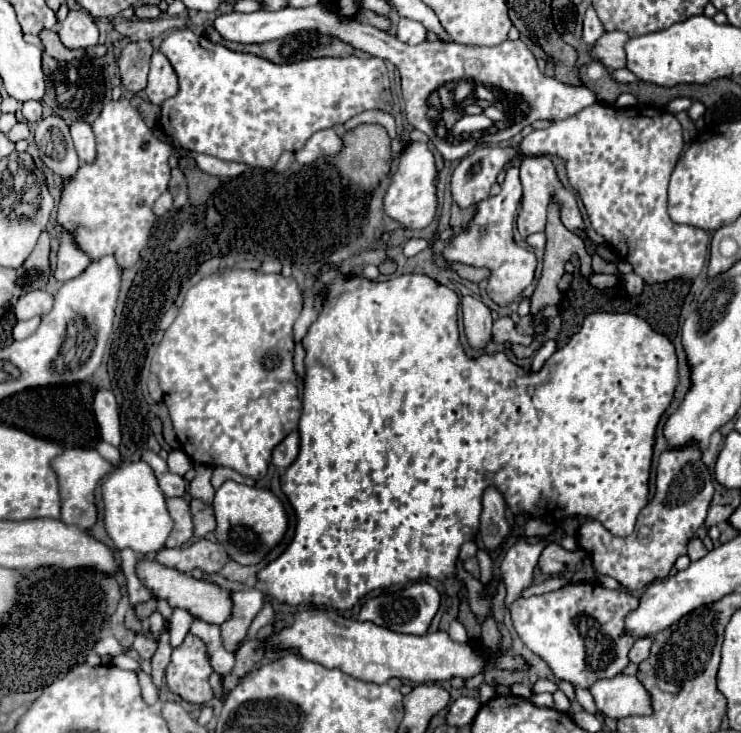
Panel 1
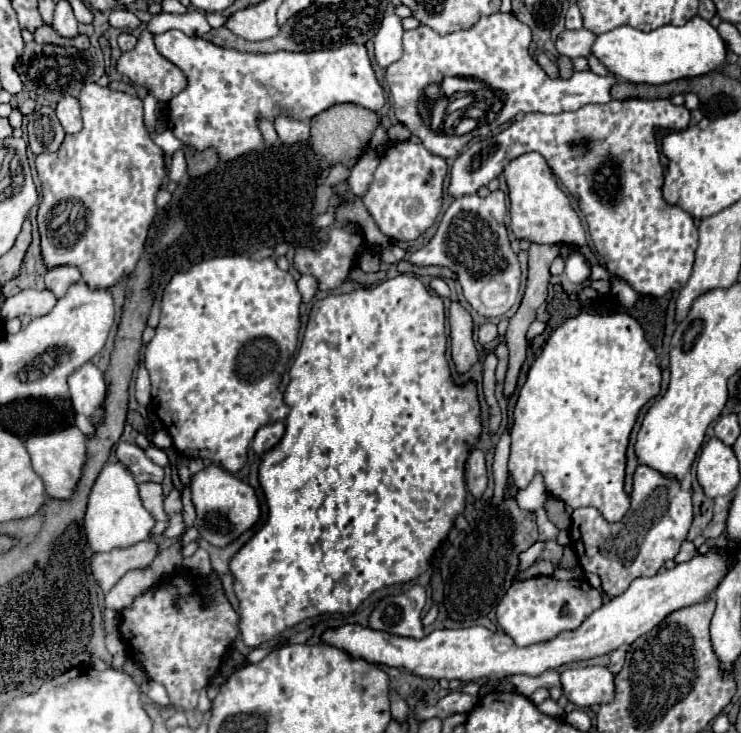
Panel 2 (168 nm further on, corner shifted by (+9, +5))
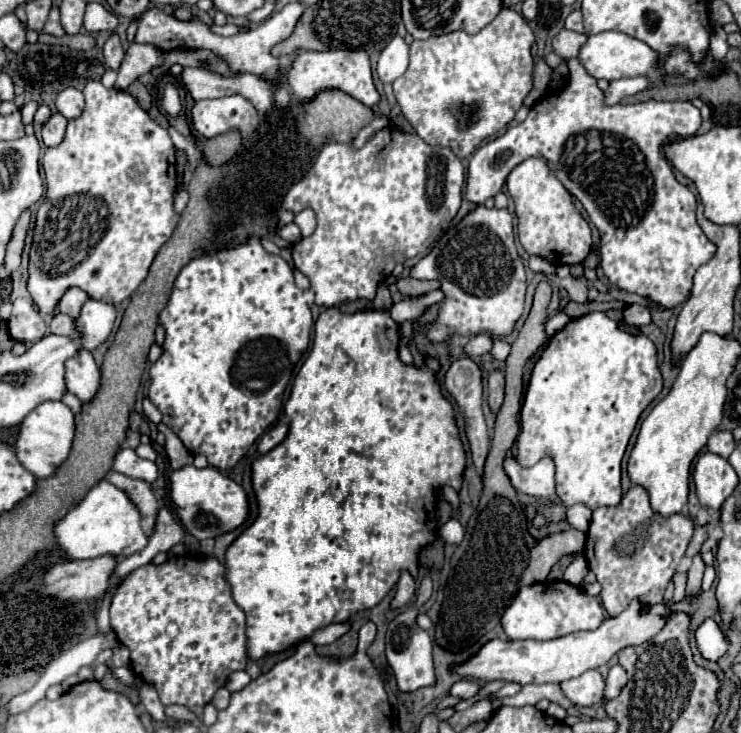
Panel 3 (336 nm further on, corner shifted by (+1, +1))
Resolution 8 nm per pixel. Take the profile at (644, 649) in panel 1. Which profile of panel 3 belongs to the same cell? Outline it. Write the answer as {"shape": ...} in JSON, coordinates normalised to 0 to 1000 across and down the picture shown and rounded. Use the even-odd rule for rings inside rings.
{"shape":[[[829,906],[818,922],[818,955],[834,950],[834,944],[845,936],[845,928],[848,928],[848,920],[845,914],[837,909],[837,906]]]}

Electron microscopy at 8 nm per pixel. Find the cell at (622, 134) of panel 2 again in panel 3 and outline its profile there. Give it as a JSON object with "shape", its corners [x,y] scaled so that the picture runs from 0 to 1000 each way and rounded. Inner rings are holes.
{"shape":[[[780,79],[767,82],[767,93],[769,104],[758,126],[734,131],[723,145],[718,145],[707,166],[688,172],[680,186],[656,194],[640,207],[632,224],[629,270],[637,278],[653,278],[656,270],[675,262],[686,237],[702,221],[715,213],[731,213],[761,256],[785,276],[796,300],[810,314],[810,363],[823,387],[845,398],[880,407],[893,417],[918,417],[934,396],[937,371],[964,349],[966,336],[953,325],[939,303],[939,265],[928,254],[912,248],[893,199],[904,188],[926,188],[939,183],[947,166],[945,150],[937,147],[934,139],[885,136],[848,145],[818,145],[812,142],[812,123],[804,117],[804,106],[791,98]]]}

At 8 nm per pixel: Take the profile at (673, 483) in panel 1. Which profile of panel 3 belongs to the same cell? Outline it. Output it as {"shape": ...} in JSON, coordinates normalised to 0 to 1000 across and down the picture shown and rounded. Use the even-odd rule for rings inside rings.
{"shape":[[[853,663],[834,693],[804,693],[799,698],[788,759],[794,764],[794,775],[812,797],[810,816],[818,835],[831,840],[856,816],[864,816],[872,824],[891,824],[934,729],[937,709],[931,704],[918,698],[893,704],[883,698],[874,668],[866,663]]]}

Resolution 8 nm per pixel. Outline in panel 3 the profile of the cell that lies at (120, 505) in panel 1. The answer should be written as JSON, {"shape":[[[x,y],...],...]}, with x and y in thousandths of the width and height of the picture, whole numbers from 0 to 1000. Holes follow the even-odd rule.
{"shape":[[[138,655],[76,715],[76,737],[97,764],[132,761],[140,756],[175,759],[200,742],[200,731],[194,729],[189,709],[189,698],[173,674],[151,658]]]}

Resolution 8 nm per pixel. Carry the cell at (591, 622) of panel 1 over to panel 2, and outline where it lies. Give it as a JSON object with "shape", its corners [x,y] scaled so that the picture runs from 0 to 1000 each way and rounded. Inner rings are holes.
{"shape":[[[723,786],[694,794],[683,813],[675,819],[669,838],[675,857],[699,879],[715,881],[745,873],[761,859],[780,857],[791,840],[812,827],[812,808],[799,802],[791,789],[780,791],[750,791],[745,786]]]}

